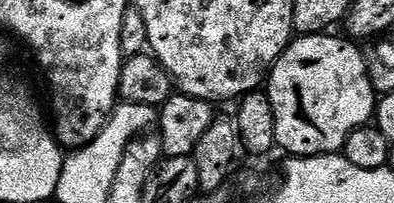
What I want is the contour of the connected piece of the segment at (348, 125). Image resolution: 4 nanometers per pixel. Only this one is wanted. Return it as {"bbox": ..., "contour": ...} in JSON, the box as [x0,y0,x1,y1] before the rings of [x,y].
{"bbox":[266,32,378,158],"contour":[[[332,32],[301,34],[293,37],[280,59],[272,66],[266,79],[266,93],[274,108],[276,146],[284,149],[285,155],[312,158],[315,154],[343,151],[350,132],[373,121],[378,95],[370,84],[368,60],[365,51],[360,51],[355,41],[347,41],[335,38]]]}

